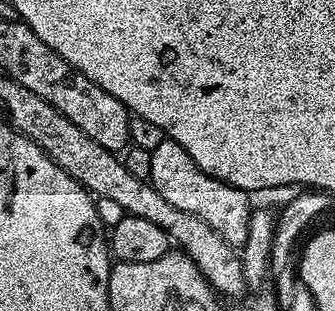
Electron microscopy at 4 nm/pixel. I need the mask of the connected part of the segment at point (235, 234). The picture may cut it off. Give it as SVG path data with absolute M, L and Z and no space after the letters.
M163 137L162 143L150 151L150 155L152 172L148 181L156 188L156 192L160 192L160 196L164 196L168 204L180 208L180 212L192 212L192 216L200 216L204 224L212 224L212 228L216 228L216 232L220 232L220 236L224 236L224 240L230 246L241 248L244 240L248 240L251 195L204 172L196 164L196 160L192 160L192 156L188 156L188 152L180 148L180 144L176 144L168 137Z

